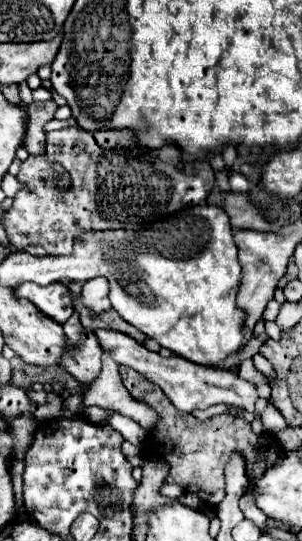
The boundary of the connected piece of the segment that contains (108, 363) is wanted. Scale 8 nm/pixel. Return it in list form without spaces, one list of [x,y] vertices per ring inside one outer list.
[[[106,351],[102,355],[102,373],[98,381],[84,391],[82,405],[84,407],[98,405],[98,407],[106,407],[112,411],[120,411],[122,415],[128,415],[130,419],[134,419],[146,431],[150,431],[154,421],[158,421],[158,415],[148,405],[134,401],[130,393],[126,393],[120,381],[120,375],[118,375],[118,363],[112,361],[110,353]]]

